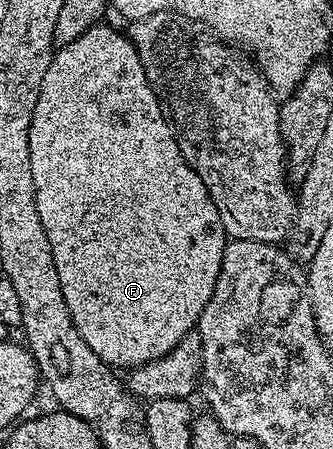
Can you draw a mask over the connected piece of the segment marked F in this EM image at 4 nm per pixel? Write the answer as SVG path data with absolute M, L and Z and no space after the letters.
M99 22L80 34L76 42L68 42L55 51L52 62L44 73L44 82L40 82L40 98L36 98L36 110L32 114L28 150L32 182L36 186L36 214L40 214L40 222L44 222L44 234L48 234L48 246L52 246L52 262L56 262L56 274L60 274L60 290L64 292L68 314L80 338L84 338L84 342L88 342L88 346L96 350L105 364L119 364L125 370L133 370L139 364L158 360L171 352L185 336L195 331L204 306L208 306L212 298L228 237L224 222L220 222L216 202L212 202L200 174L196 174L196 170L188 166L184 154L180 154L174 129L166 121L166 115L162 113L156 94L144 74L144 66L140 66L140 54L136 54L136 46L132 46L125 31L117 32L116 29L109 28L106 22Z

